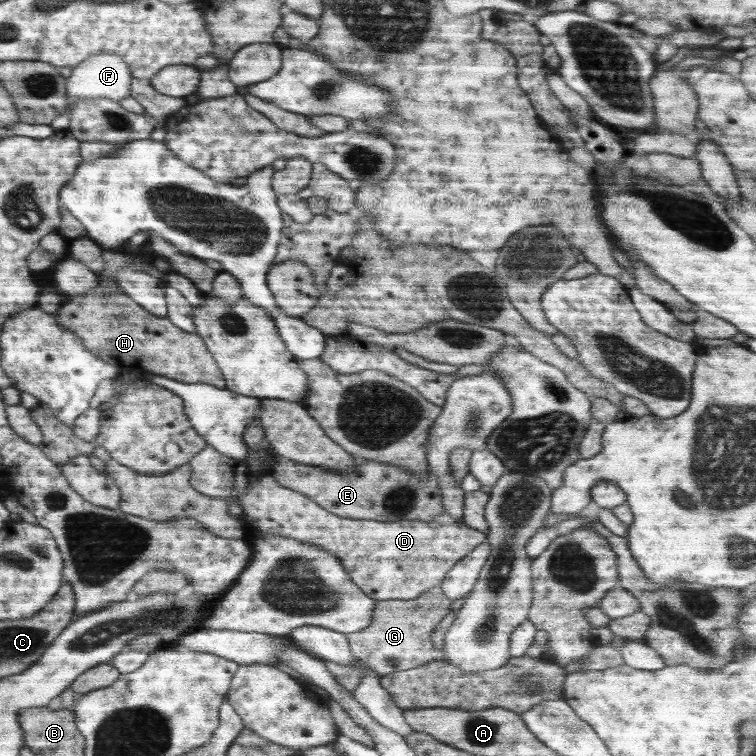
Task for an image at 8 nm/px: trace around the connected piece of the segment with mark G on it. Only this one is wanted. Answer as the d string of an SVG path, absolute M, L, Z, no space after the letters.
M440 586L430 588L418 598L412 600L381 600L377 601L372 616L372 624L358 632L346 635L350 651L358 657L358 664L344 666L336 662L325 661L326 668L334 675L335 681L348 692L358 690L360 681L366 671L378 671L380 676L392 675L398 671L410 670L435 660L444 660L444 648L436 648L432 644L432 631L436 625L451 612L450 604Z

